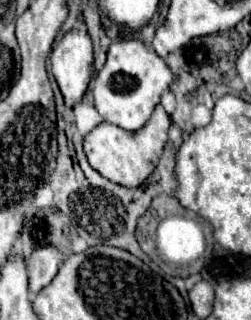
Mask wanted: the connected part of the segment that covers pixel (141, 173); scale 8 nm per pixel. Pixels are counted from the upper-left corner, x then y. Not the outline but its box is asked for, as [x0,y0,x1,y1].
[84,104,170,188]

